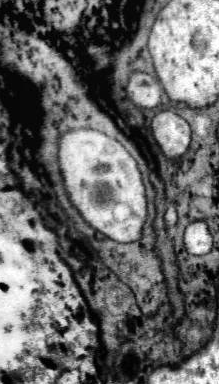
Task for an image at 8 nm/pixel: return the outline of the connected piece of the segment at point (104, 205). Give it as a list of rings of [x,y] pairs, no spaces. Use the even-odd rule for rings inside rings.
[[[76,129],[60,135],[60,169],[70,201],[78,207],[82,217],[106,237],[118,243],[134,243],[142,239],[142,229],[148,217],[146,187],[136,159],[114,137]]]

